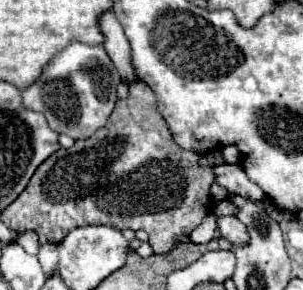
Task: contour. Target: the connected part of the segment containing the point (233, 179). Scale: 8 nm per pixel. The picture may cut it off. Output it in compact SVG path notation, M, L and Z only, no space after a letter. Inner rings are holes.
M197 151L197 155L199 155L199 165L203 165L203 167L209 165L215 173L215 181L221 187L225 187L229 193L239 193L253 201L265 199L263 189L259 185L255 185L239 165L229 165L229 163L217 165L213 153L205 153L205 151Z

